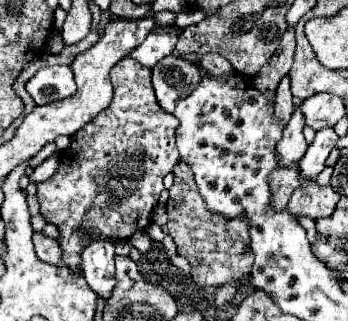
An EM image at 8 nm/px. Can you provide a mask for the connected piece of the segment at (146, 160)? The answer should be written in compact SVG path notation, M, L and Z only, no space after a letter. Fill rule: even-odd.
M125 57L111 69L111 83L115 91L111 105L71 137L71 145L59 153L61 165L57 173L37 185L41 213L49 223L55 223L61 229L59 243L63 247L63 263L71 269L79 269L79 251L87 243L81 237L83 231L89 231L91 239L109 241L129 239L131 235L145 231L151 223L153 207L159 203L163 177L179 161L179 151L175 147L175 129L179 121L159 107L151 87L151 69Z

